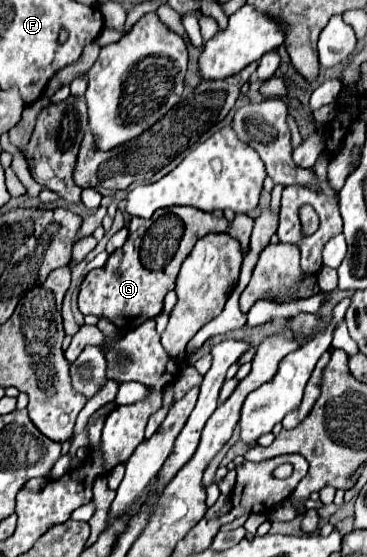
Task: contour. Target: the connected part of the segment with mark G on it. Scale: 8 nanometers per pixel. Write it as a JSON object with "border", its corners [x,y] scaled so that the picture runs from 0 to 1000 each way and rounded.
{"border":[[[518,370],[431,375],[411,393],[360,393],[349,404],[354,422],[338,443],[311,451],[278,483],[256,483],[234,494],[213,526],[213,555],[229,567],[305,573],[316,587],[349,598],[441,558],[447,530],[474,519],[490,476],[545,425],[561,418],[632,418],[670,451],[687,400],[692,393],[676,386],[649,386],[632,400],[621,400],[610,390],[583,390],[578,382]]]}

